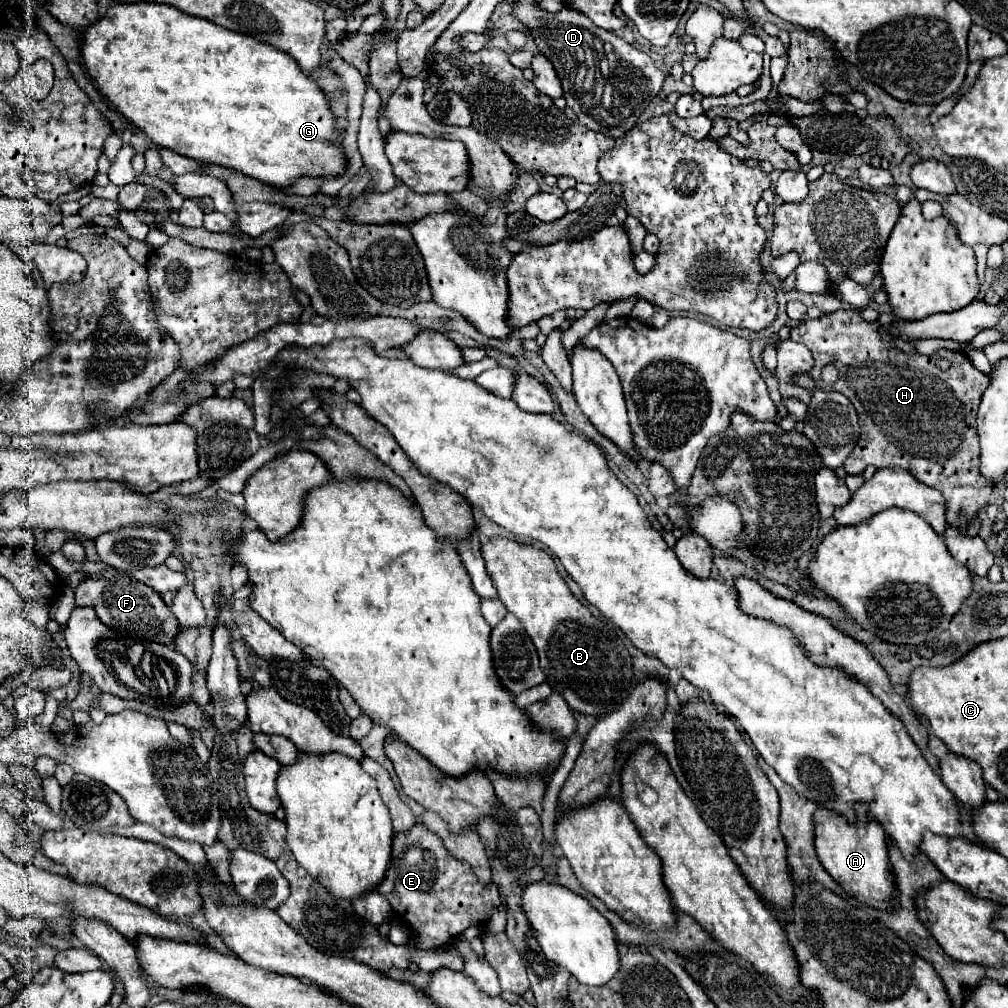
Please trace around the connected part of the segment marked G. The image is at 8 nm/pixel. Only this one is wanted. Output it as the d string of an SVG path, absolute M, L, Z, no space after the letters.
M116 3L108 9L106 17L98 19L84 31L82 35L82 61L88 75L98 83L104 97L116 107L118 113L122 113L132 125L136 125L142 133L146 133L154 143L172 149L180 155L186 155L190 159L202 161L202 163L214 163L222 165L234 171L240 171L252 179L258 179L272 187L292 187L300 175L324 175L324 177L340 177L346 171L346 153L342 149L342 135L334 125L334 115L330 111L330 101L324 95L324 91L318 87L316 81L310 79L310 75L304 75L296 61L290 59L290 55L284 51L276 51L276 47L260 43L248 35L240 35L234 31L228 31L226 27L216 27L214 23L206 23L206 19L200 17L188 17L182 11L176 11L172 7L160 5L160 3Z

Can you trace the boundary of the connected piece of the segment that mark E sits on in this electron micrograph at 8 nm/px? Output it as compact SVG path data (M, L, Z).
M418 821L412 829L394 833L392 859L388 863L388 875L384 883L376 887L404 923L418 935L422 949L436 949L446 945L452 937L462 934L472 925L482 925L500 905L500 893L496 883L480 883L466 863L448 855L440 837Z

